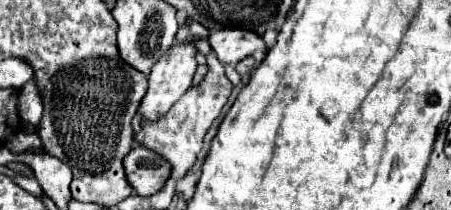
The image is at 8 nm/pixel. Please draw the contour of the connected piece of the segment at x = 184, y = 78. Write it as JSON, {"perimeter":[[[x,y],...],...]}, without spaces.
{"perimeter":[[[175,41],[175,45],[153,65],[153,71],[149,75],[147,93],[139,105],[139,115],[145,121],[161,119],[173,107],[173,103],[177,103],[177,99],[181,99],[181,95],[185,95],[185,91],[191,87],[191,79],[193,79],[193,73],[197,69],[195,51],[197,49],[191,45],[191,41],[185,41],[185,43]]]}

